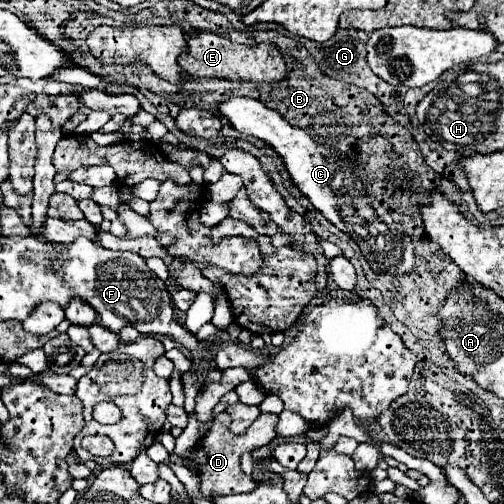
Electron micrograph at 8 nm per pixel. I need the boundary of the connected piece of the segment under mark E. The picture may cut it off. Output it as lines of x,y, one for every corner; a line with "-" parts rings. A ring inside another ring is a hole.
199,32
197,36
189,38
187,44
189,44
187,52
179,56
179,66
189,76
225,78
225,80
235,80
235,82
261,82
261,84
273,84
287,78
285,60
275,44
263,42
257,46
239,46
213,32

